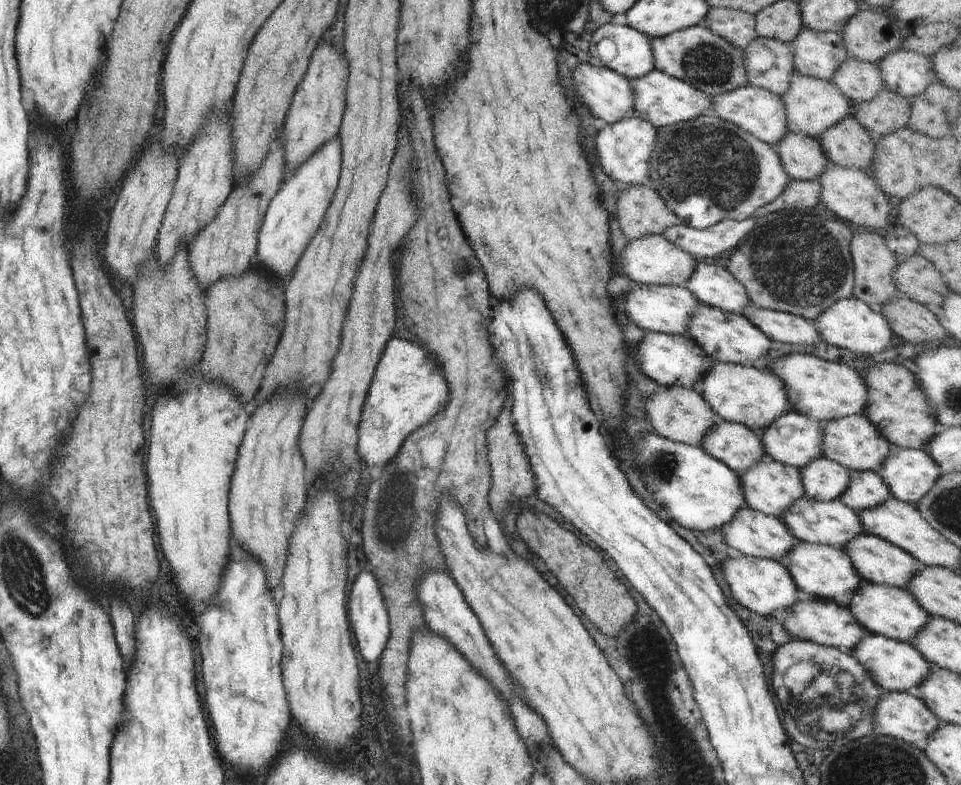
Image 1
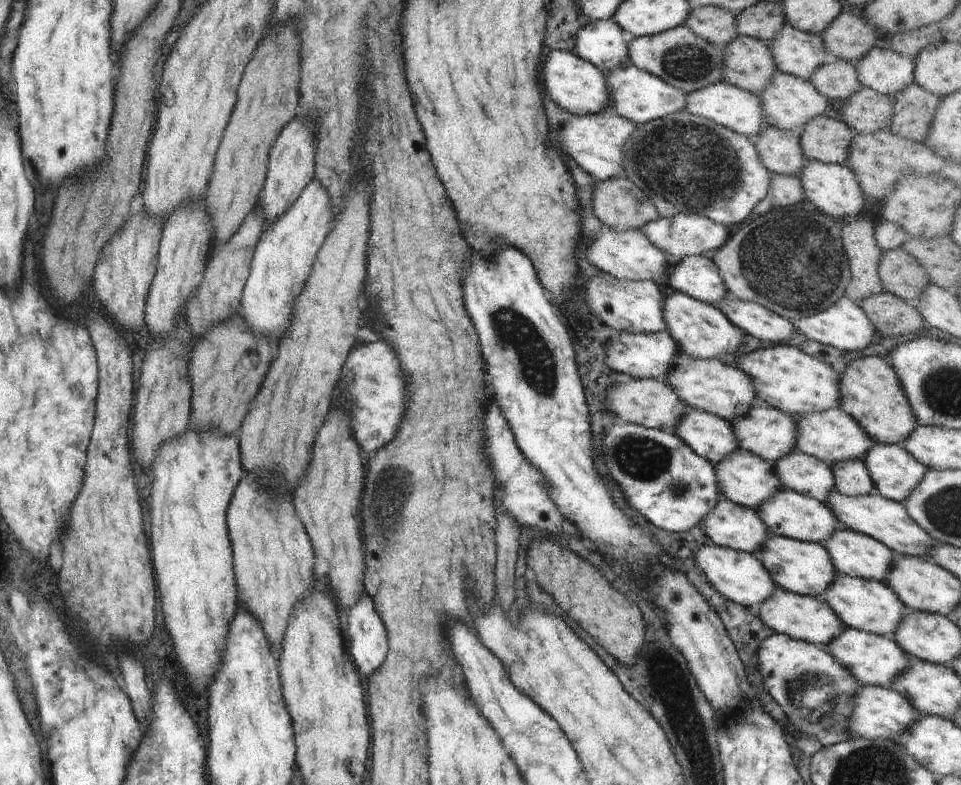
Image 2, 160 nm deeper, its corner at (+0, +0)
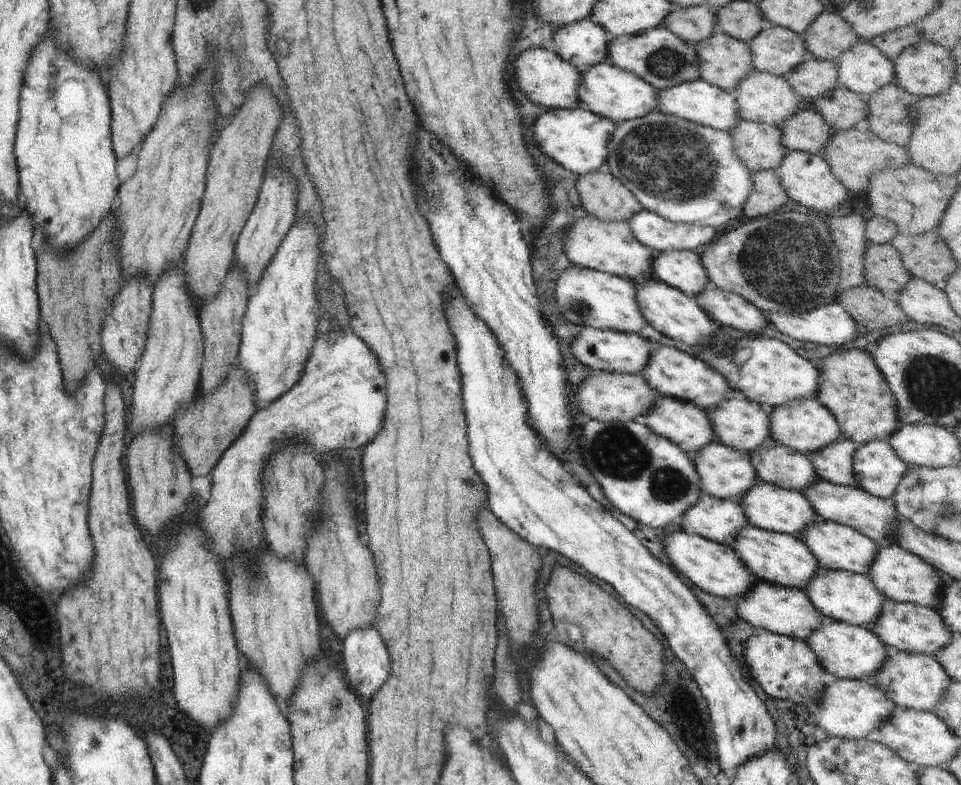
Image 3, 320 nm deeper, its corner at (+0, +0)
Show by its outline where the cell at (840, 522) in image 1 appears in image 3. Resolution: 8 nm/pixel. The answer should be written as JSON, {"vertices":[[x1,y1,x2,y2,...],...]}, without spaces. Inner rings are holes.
{"vertices":[[758,481,753,484,750,491,741,496,738,504,746,515,747,522,756,528,777,533,786,533,800,537,808,524,818,518,815,510,811,507,810,501,801,492,780,488,772,483]]}

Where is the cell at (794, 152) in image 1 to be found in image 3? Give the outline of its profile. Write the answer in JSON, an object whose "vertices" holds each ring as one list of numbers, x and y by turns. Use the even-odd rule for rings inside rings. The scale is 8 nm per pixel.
{"vertices":[[740,119,728,132,734,139,737,157,751,173,774,170,786,154,776,125]]}

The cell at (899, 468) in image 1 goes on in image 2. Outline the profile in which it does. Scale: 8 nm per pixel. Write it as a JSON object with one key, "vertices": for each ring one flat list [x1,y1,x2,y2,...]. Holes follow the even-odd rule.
{"vertices":[[876,443,863,458,876,490,902,503,921,482,929,468,918,462,901,444]]}

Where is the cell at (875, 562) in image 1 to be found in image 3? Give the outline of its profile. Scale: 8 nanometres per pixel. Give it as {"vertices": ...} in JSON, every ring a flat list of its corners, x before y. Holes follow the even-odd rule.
{"vertices":[[817,519,808,524,800,540,810,549,820,567,866,575,877,553,877,544,849,526]]}

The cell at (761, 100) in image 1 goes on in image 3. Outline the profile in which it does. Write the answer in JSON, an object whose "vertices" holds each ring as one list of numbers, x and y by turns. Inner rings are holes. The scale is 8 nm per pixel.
{"vertices":[[696,79,688,82,681,82,676,86,658,91,657,108,660,112,715,128,719,131,728,131,740,120,737,116,737,102,733,92,726,92,705,80]]}

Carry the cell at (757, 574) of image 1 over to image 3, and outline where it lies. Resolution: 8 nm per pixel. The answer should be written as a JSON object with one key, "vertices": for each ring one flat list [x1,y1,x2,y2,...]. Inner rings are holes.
{"vertices":[[684,529,672,531,663,539,669,564,682,578,686,578,686,582,694,583,708,594,736,600,744,596,752,588,754,582,757,582,754,574,728,545,708,540]]}

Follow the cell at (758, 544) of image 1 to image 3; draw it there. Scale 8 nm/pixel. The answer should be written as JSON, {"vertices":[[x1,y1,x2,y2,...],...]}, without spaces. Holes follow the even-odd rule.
{"vertices":[[701,494,698,502,678,520,684,530,728,546,746,523,746,515,737,501,706,494]]}

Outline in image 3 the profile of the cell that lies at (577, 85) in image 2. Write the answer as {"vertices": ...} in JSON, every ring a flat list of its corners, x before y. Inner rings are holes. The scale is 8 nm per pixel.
{"vertices":[[548,47,529,48,522,51,514,61,516,84,522,94,534,104,549,109,571,109,579,106,577,102,577,86,581,83,579,70,563,58,554,54]]}

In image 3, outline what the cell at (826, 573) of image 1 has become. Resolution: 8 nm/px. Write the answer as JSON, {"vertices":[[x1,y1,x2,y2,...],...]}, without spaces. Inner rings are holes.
{"vertices":[[746,523,746,526,741,528,741,531,738,531,730,547,733,548,736,556,740,558,757,580,770,584,804,591,808,587,809,580,813,578,820,568,810,549,798,536,767,531,756,528,750,523]]}

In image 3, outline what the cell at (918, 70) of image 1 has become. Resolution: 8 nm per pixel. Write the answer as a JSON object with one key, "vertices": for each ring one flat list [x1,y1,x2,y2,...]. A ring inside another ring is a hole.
{"vertices":[[856,40,834,62,837,82,862,98,890,83,894,76,892,61,869,41]]}

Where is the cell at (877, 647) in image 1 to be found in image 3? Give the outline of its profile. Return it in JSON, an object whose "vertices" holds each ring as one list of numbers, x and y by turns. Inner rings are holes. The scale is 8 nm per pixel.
{"vertices":[[822,616,819,627,805,641,819,658,824,670,838,679,871,680,887,657,888,648,870,627,854,626,830,617]]}

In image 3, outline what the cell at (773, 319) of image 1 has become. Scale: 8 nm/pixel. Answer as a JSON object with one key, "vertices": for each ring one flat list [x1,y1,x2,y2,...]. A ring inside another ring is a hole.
{"vertices":[[708,280,702,293,694,296,705,313,716,323,758,334,768,323,766,314,743,296,726,292]]}

